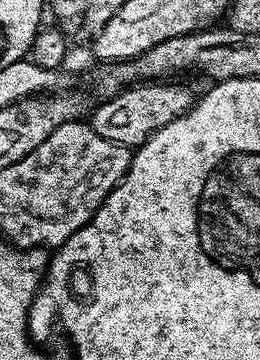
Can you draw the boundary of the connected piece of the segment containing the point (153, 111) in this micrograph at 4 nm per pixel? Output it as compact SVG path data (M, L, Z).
M140 82L135 86L125 87L114 96L91 109L90 127L102 138L112 144L139 146L153 136L162 126L170 126L174 118L186 114L192 109L194 95L184 84L168 84L172 82Z

